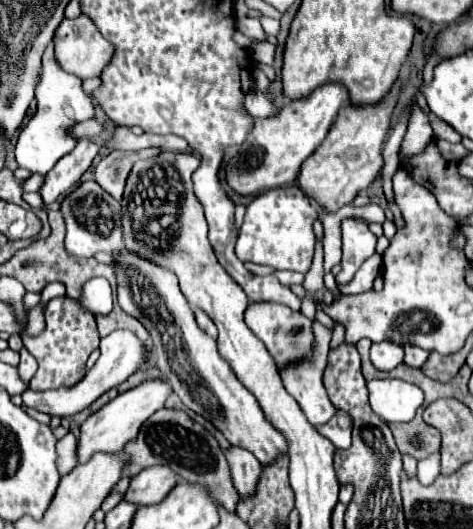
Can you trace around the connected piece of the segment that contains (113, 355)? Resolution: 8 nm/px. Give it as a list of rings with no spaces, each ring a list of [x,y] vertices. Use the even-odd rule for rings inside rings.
[[[116,330],[104,338],[100,338],[100,358],[94,364],[92,370],[86,372],[86,376],[72,388],[60,388],[60,390],[46,390],[46,392],[34,392],[34,390],[26,390],[22,394],[22,400],[28,408],[36,408],[40,412],[46,412],[50,416],[70,416],[76,414],[84,408],[88,408],[96,398],[100,398],[106,390],[122,384],[128,376],[132,376],[134,372],[138,372],[144,362],[150,356],[150,348],[130,330]]]

